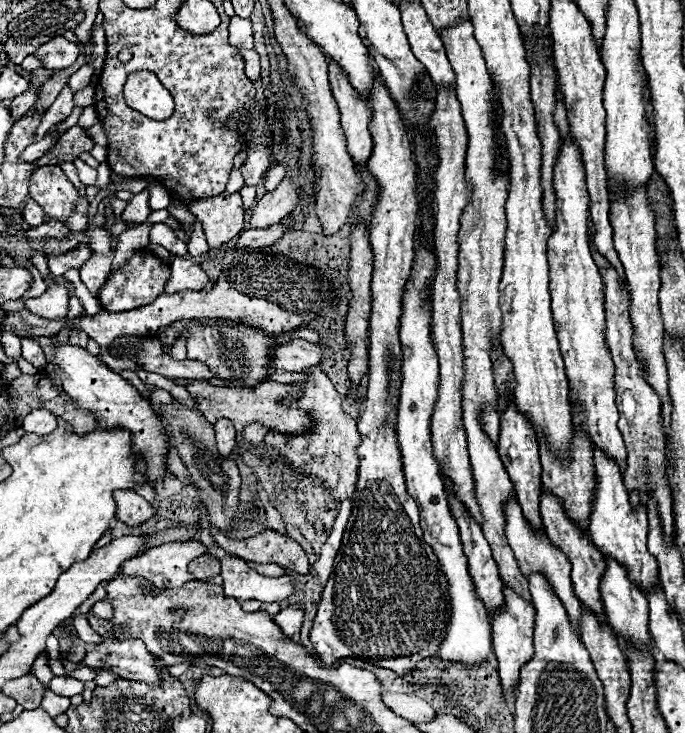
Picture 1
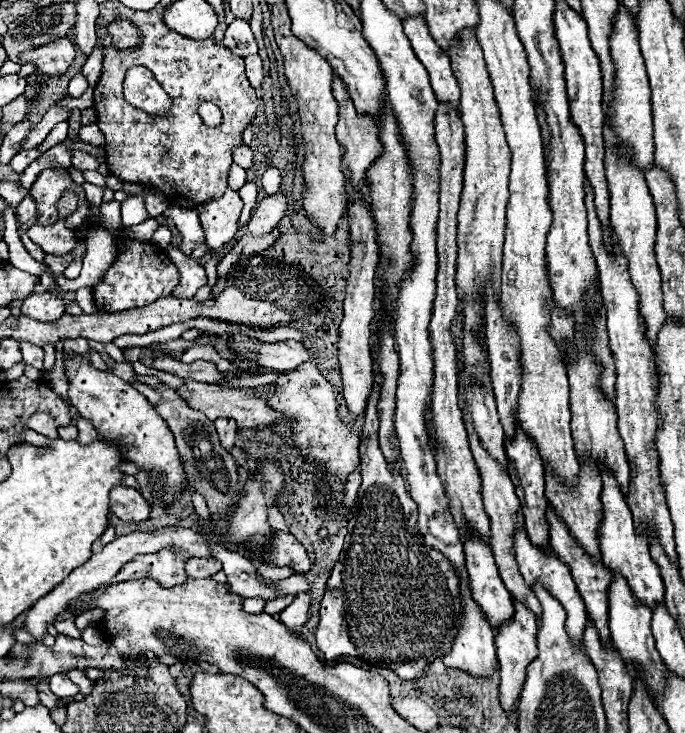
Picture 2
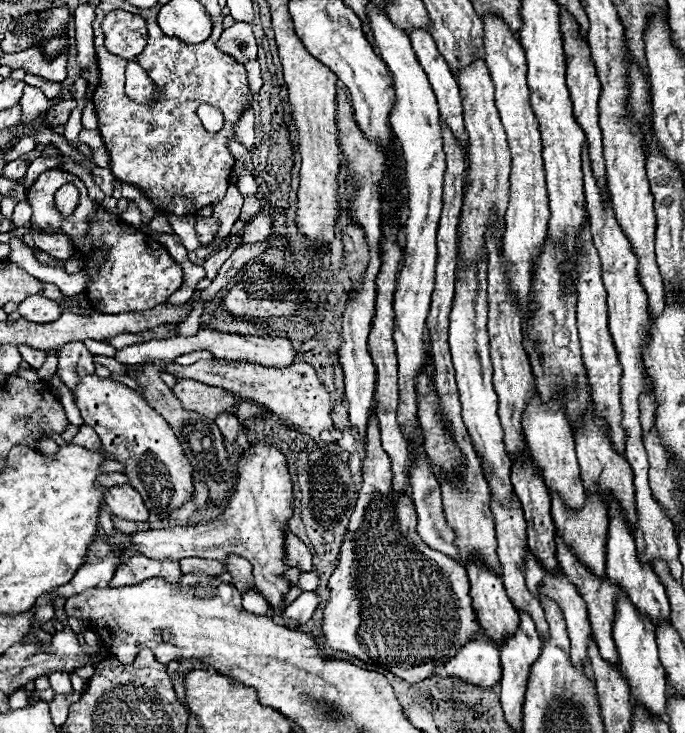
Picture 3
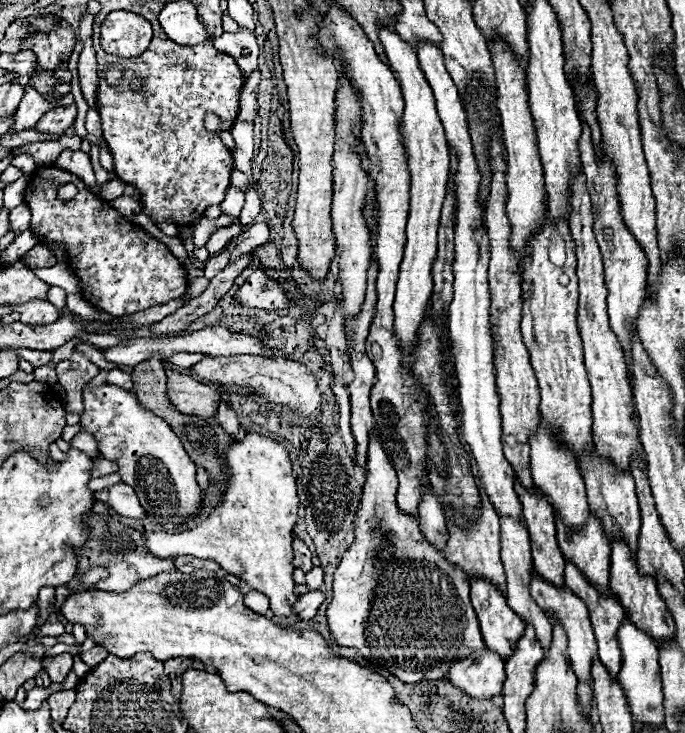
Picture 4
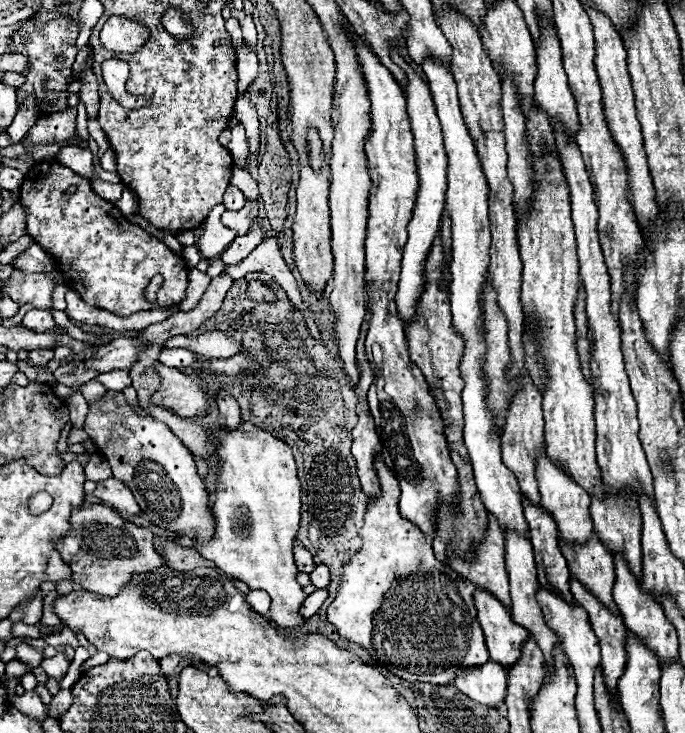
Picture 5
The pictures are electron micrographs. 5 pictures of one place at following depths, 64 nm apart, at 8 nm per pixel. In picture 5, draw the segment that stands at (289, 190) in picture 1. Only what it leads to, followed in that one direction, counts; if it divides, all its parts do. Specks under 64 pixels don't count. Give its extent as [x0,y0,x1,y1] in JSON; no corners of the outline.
[220,226,264,266]

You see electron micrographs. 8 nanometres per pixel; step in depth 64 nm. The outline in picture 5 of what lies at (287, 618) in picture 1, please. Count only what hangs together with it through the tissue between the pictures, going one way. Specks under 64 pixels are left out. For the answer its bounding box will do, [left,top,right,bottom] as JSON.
[300,590,328,618]

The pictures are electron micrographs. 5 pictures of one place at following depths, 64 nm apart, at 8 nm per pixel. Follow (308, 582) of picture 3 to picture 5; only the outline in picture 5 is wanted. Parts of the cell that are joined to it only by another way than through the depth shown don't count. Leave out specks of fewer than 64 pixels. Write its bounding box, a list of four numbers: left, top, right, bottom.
[310,564,330,588]

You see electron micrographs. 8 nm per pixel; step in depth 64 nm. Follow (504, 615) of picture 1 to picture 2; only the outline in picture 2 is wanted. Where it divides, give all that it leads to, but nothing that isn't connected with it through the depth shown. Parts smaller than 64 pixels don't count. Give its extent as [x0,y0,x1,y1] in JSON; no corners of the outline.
[496,602,538,714]

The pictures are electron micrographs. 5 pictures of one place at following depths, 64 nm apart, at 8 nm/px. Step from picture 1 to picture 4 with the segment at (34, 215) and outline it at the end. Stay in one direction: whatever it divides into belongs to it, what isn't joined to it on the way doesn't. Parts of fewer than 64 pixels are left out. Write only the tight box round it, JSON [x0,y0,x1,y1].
[8,204,30,234]

